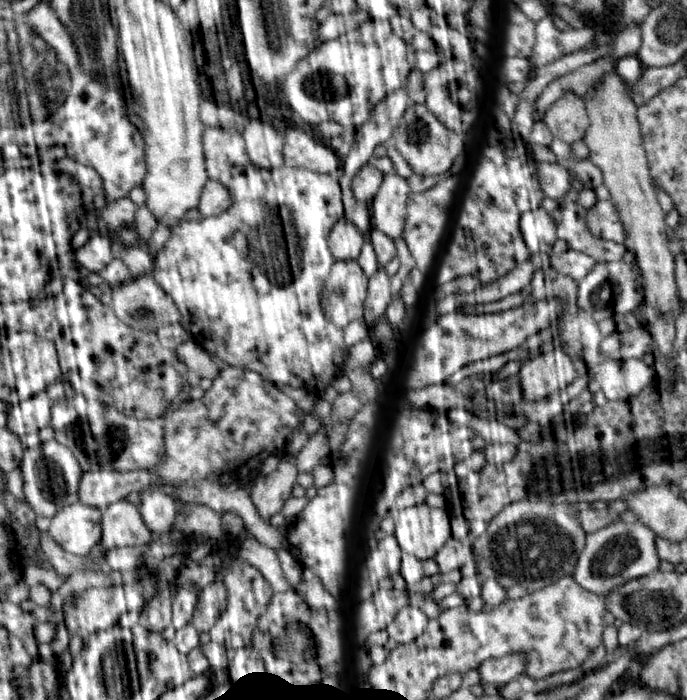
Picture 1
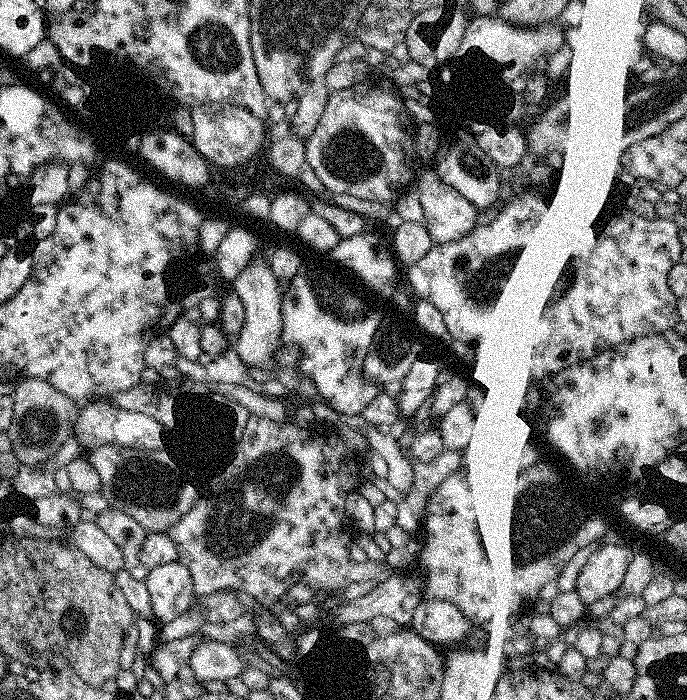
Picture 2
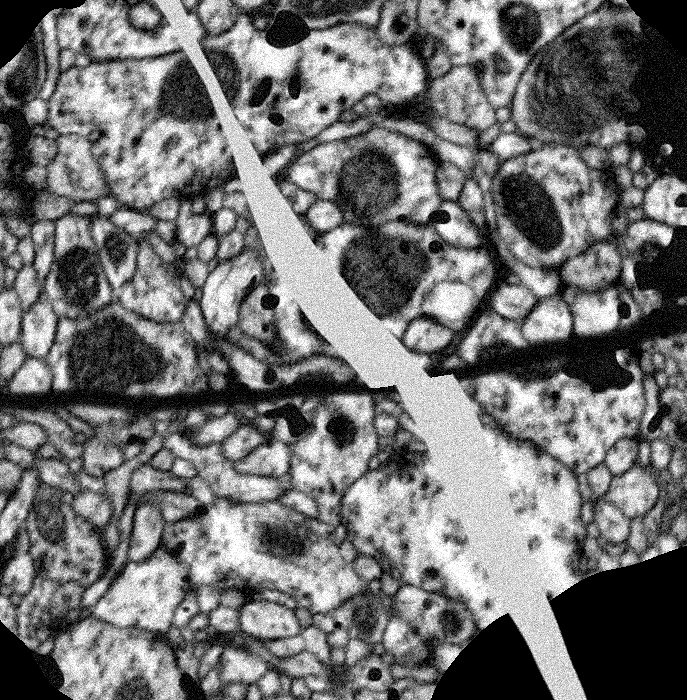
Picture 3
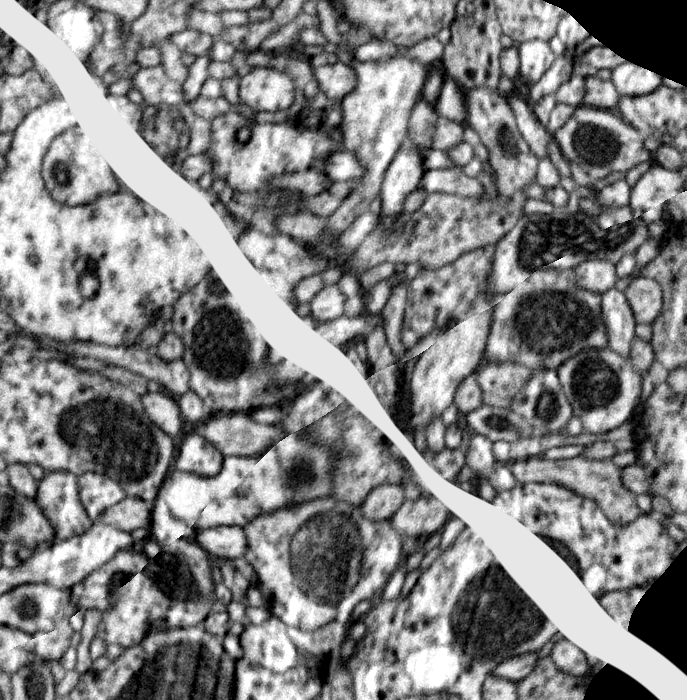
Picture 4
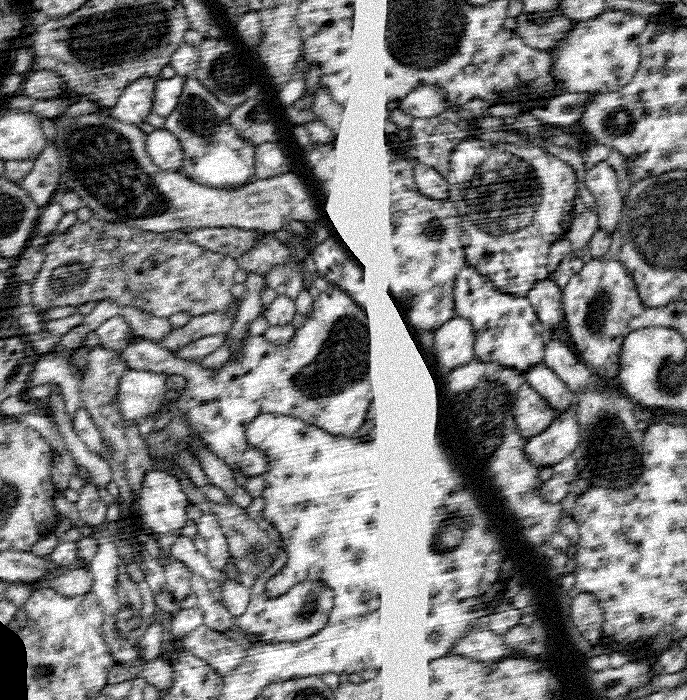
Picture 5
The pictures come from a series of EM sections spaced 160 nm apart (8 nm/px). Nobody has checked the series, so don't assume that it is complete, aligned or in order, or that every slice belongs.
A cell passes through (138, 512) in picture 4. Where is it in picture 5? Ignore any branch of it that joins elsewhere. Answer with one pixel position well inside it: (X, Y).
(561, 398)

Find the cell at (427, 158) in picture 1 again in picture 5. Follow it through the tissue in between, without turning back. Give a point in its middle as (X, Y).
(533, 417)

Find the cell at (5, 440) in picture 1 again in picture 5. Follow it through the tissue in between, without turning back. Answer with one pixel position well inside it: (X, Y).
(134, 107)

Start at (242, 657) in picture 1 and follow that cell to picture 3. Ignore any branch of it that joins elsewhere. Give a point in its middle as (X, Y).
(18, 574)

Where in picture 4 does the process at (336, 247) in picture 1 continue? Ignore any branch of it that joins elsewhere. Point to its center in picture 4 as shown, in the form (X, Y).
(197, 454)

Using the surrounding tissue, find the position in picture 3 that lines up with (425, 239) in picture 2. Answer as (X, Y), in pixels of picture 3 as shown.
(511, 308)

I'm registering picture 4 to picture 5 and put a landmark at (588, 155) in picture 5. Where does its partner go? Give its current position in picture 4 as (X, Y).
(297, 653)

